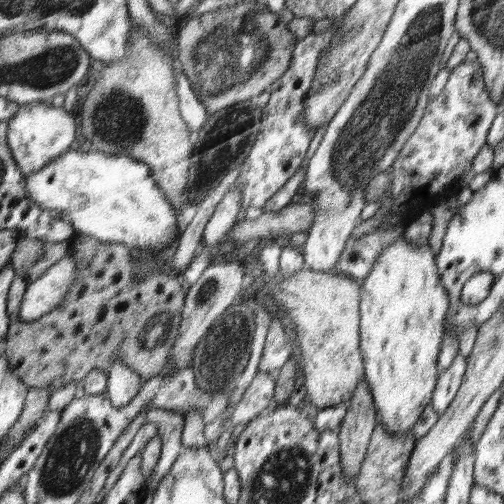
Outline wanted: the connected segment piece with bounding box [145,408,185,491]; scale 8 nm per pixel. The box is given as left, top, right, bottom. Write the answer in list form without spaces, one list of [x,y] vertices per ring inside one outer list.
[[[151,408],[147,412],[145,422],[155,424],[157,426],[157,435],[161,438],[160,458],[150,477],[150,491],[157,488],[183,448],[181,438],[184,421],[182,413],[173,412],[172,410]]]

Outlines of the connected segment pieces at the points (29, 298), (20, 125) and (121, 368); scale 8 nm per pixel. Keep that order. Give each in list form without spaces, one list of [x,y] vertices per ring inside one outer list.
[[[70,255],[54,263],[40,278],[26,287],[17,316],[20,321],[32,322],[44,317],[65,297],[73,285],[78,260]]]
[[[32,102],[18,106],[18,112],[10,119],[8,142],[10,151],[14,150],[14,160],[22,166],[23,176],[38,173],[43,166],[64,155],[70,144],[76,140],[76,120],[64,108],[54,108],[48,103]]]
[[[122,361],[114,362],[113,369],[107,375],[107,386],[105,395],[110,399],[110,402],[114,407],[123,407],[129,404],[134,397],[141,391],[142,384],[140,383],[143,379],[137,372],[134,372],[129,366],[124,366]]]

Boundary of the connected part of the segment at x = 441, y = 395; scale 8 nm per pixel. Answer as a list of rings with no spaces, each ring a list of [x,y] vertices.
[[[458,352],[450,366],[437,376],[437,386],[431,400],[432,408],[440,416],[446,412],[458,394],[467,367],[467,359]]]

